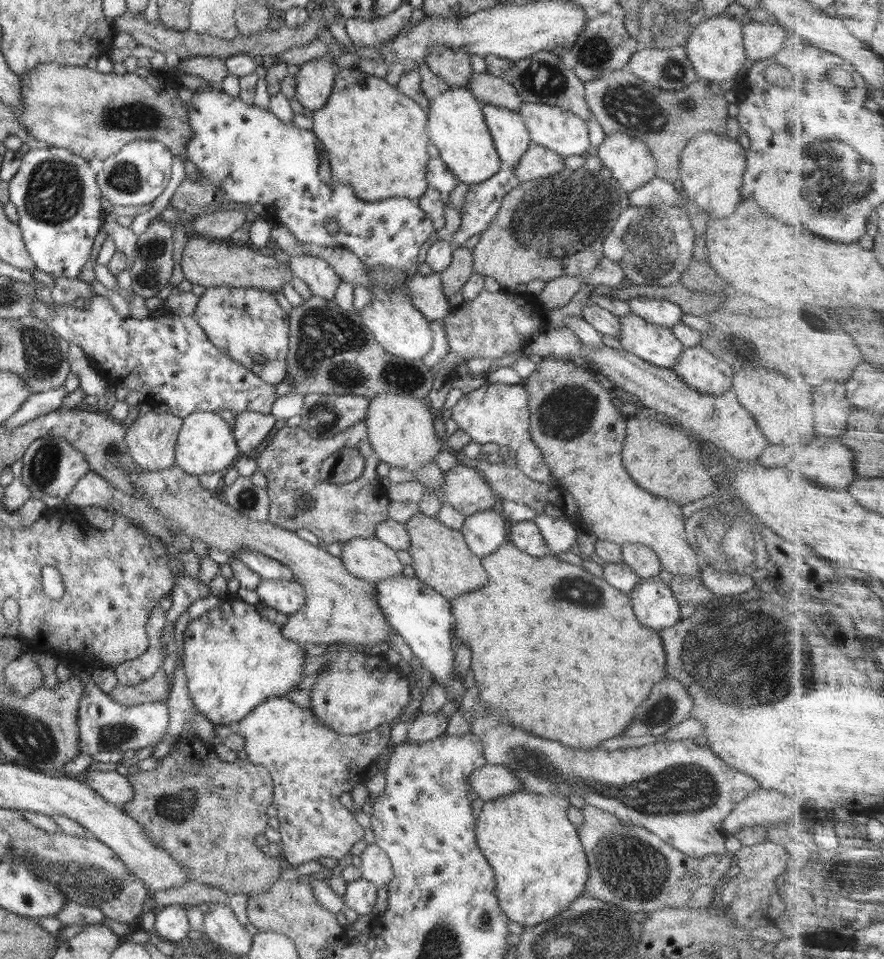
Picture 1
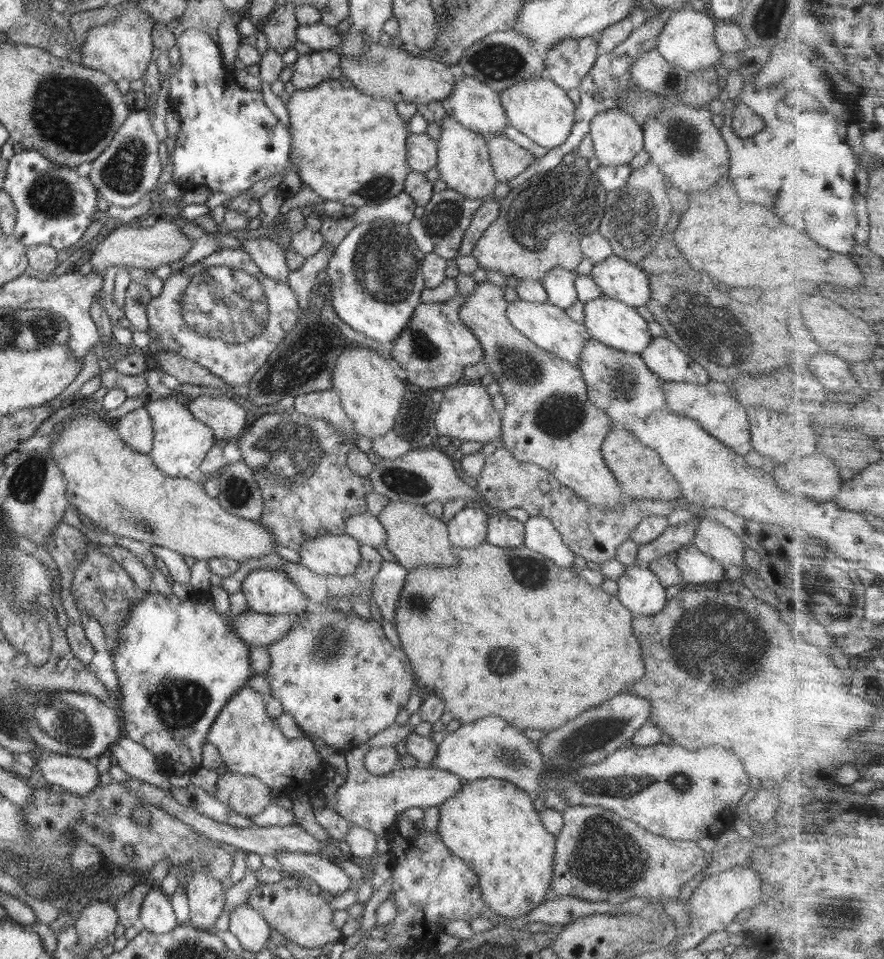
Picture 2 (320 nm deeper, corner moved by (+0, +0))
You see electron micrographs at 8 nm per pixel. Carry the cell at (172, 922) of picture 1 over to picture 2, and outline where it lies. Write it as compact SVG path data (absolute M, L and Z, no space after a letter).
M154 885L142 901L139 920L141 928L155 933L170 932L178 924L170 898Z

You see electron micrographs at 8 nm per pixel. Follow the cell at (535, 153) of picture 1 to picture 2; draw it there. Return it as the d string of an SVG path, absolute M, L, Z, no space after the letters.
M500 135L488 139L490 161L495 177L500 183L506 183L516 178L535 160L526 148L512 142L506 136Z

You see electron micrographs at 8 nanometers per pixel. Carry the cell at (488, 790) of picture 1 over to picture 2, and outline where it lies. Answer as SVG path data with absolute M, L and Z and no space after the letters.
M364 742L344 753L348 768L346 782L336 790L336 798L331 806L328 805L325 797L319 803L334 809L350 824L367 828L380 841L392 826L397 814L414 807L425 809L426 807L439 806L447 798L456 794L463 785L464 779L432 766L416 766L405 769L398 767L385 775L372 774L364 768L363 763L369 750L368 742Z

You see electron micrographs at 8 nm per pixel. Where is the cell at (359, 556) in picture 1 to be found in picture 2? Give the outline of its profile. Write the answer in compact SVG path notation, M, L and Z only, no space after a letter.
M346 534L317 536L298 549L299 564L318 575L354 575L362 559L361 545Z

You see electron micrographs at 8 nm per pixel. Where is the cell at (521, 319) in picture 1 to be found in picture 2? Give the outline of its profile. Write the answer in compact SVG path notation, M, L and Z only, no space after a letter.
M459 274L457 295L445 303L421 302L414 309L409 324L403 328L390 348L391 356L405 370L406 382L411 382L426 390L441 389L448 384L463 382L465 368L483 360L484 351L481 342L474 333L460 320L459 308L466 295L471 295L478 282L471 274Z

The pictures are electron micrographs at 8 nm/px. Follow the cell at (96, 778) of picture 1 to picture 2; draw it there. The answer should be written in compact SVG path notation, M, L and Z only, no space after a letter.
M42 750L35 760L34 769L50 785L58 784L76 795L85 795L98 787L100 773L86 759Z

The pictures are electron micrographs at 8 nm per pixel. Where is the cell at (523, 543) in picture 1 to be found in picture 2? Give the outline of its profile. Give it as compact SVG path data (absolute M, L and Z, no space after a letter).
M506 514L487 518L486 542L500 548L518 548L525 541L523 522L510 518Z

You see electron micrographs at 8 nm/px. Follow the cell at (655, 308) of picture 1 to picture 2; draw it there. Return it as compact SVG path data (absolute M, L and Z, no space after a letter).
M614 254L595 264L591 277L602 293L631 307L645 306L650 300L648 274Z

